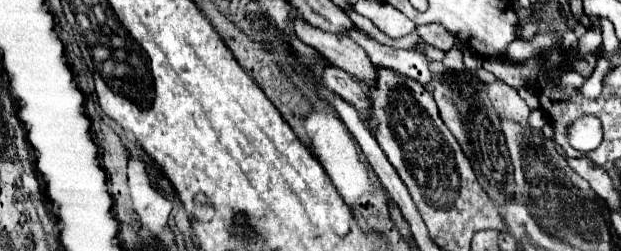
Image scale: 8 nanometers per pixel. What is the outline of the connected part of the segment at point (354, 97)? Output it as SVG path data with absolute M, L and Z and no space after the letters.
M329 65L323 71L323 85L341 99L345 99L347 103L351 103L359 111L361 119L367 121L367 111L371 111L371 103L367 103L367 95L363 95L361 83L357 83L351 75L341 71L339 67Z

